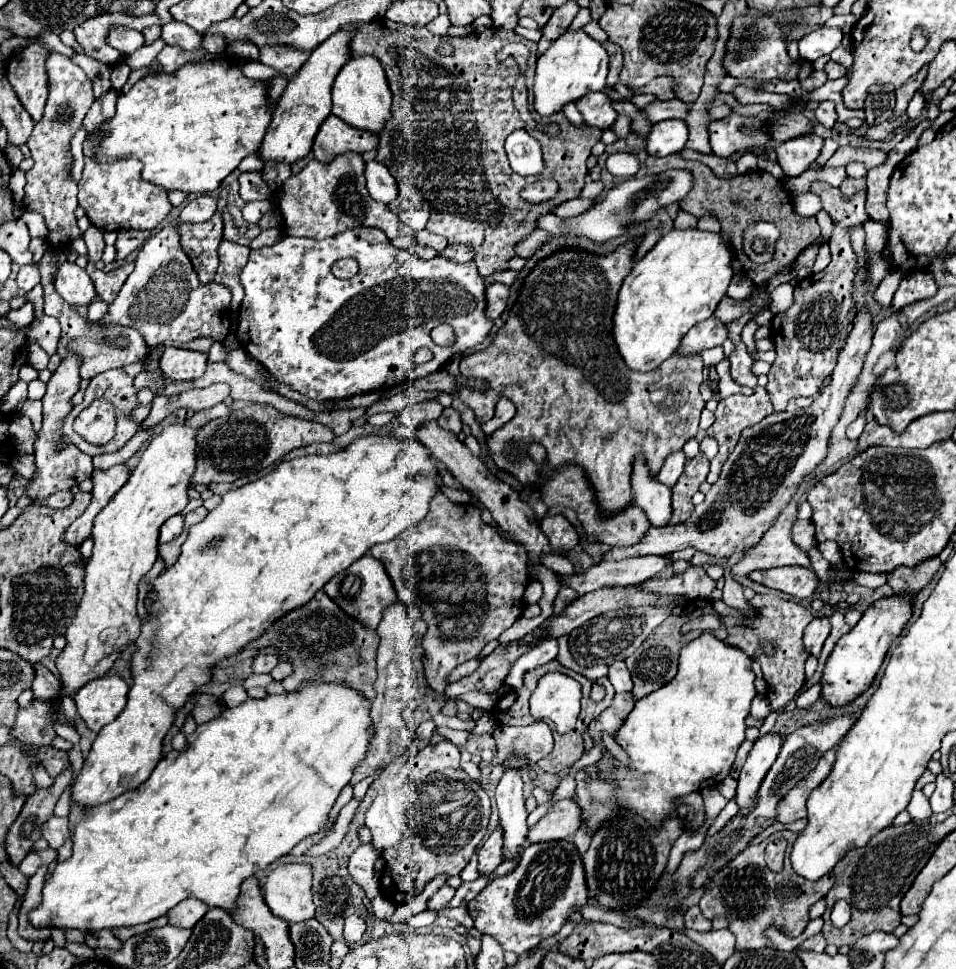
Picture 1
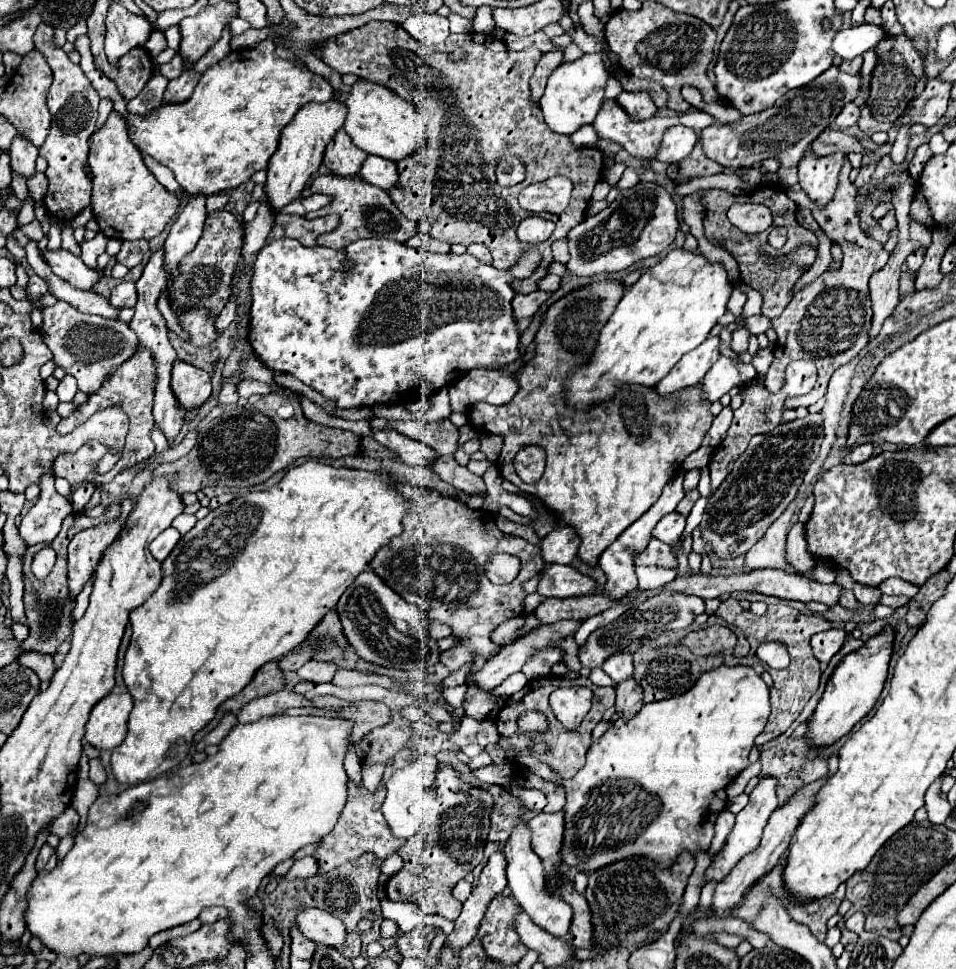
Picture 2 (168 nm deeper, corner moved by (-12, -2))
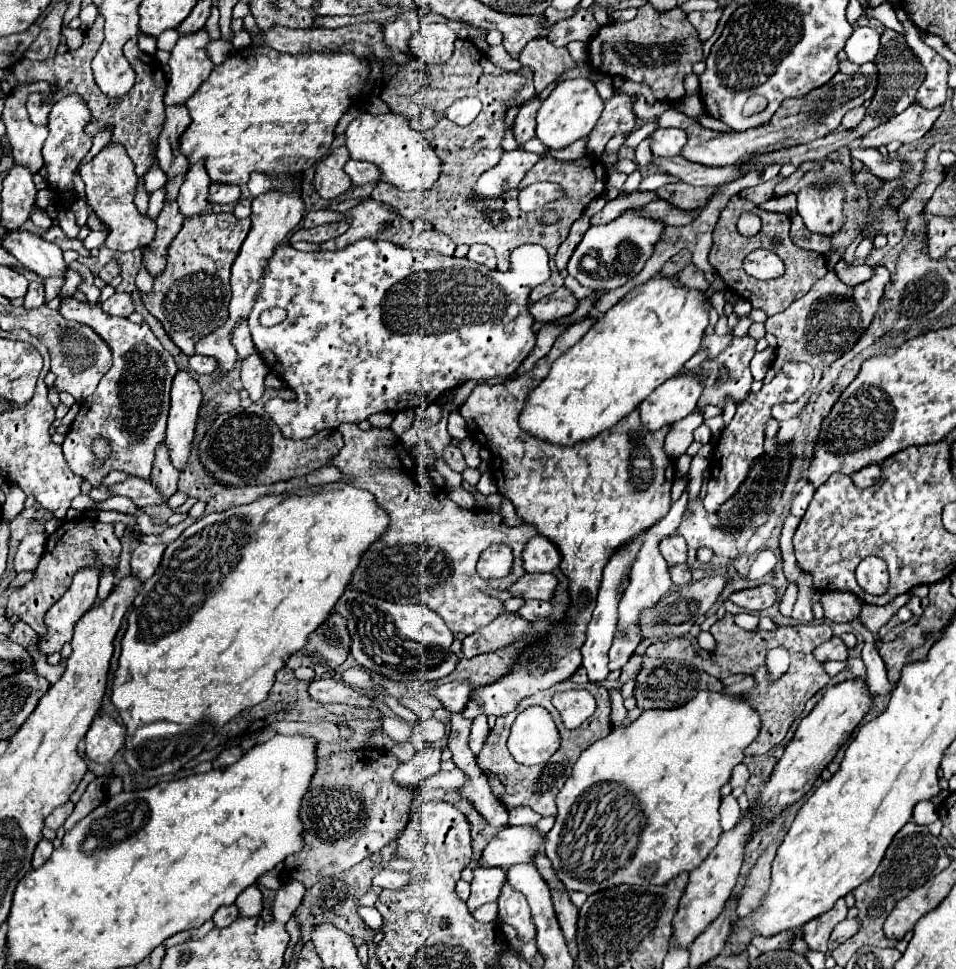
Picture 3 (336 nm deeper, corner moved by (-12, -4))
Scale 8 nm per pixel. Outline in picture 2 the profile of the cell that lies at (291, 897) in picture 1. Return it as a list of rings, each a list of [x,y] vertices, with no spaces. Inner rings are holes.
[[[302,907],[296,915],[296,923],[298,929],[318,945],[342,947],[342,941],[346,937],[344,923],[324,909]]]

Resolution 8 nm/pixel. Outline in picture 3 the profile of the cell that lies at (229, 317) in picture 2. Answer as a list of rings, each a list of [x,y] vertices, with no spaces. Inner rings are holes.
[[[194,355],[190,359],[190,369],[198,375],[210,375],[216,369],[216,359],[212,357],[202,357],[202,355]]]

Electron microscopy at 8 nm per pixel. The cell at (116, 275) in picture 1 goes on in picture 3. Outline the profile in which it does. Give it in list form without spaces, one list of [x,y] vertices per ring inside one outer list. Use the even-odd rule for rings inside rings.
[[[116,293],[102,303],[102,311],[108,315],[116,315],[116,317],[128,317],[134,313],[132,297],[128,293]]]

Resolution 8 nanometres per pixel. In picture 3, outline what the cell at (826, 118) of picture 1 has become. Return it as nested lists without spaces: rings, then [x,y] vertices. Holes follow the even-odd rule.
[[[856,107],[856,109],[848,111],[848,113],[844,115],[844,119],[842,119],[842,127],[844,127],[844,129],[854,129],[854,127],[862,121],[864,115],[866,115],[866,107]]]

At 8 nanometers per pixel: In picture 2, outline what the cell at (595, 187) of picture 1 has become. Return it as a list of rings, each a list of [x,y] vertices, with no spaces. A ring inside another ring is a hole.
[[[627,167],[619,180],[616,184],[616,188],[620,191],[623,189],[630,189],[637,185],[640,182],[638,176],[636,176],[636,172],[632,167]]]

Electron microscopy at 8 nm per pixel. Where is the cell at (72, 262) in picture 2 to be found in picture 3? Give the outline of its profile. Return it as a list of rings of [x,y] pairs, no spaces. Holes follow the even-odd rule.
[[[14,229],[4,237],[2,247],[44,279],[66,275],[62,249],[36,233]]]

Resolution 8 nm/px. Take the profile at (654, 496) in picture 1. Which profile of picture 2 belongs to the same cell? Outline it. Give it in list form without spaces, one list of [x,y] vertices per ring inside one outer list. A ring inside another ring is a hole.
[[[674,511],[674,513],[664,515],[664,517],[658,521],[658,525],[654,527],[654,533],[652,533],[652,535],[654,535],[656,539],[668,543],[668,545],[674,545],[674,543],[680,539],[680,535],[682,535],[684,525],[686,525],[686,517]]]

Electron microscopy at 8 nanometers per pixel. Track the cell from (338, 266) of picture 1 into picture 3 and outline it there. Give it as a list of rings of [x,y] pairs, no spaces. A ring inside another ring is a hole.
[[[374,199],[362,201],[358,207],[350,209],[348,213],[336,213],[336,211],[322,211],[322,213],[324,215],[314,215],[314,211],[310,211],[306,215],[306,219],[304,219],[304,227],[316,227],[316,225],[322,225],[322,223],[328,223],[328,221],[340,221],[344,217],[350,217],[350,229],[344,235],[340,235],[338,239],[332,239],[332,241],[328,241],[324,245],[306,241],[292,244],[298,251],[340,251],[340,249],[344,249],[344,247],[360,241],[360,239],[384,239],[384,241],[390,241],[394,245],[408,245],[408,239],[412,235],[412,223],[408,219],[404,219],[404,217],[400,219],[400,215],[394,209],[390,209],[388,205],[378,203]]]

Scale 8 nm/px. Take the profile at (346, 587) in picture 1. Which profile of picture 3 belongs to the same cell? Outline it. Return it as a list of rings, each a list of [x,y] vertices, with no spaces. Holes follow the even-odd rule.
[[[346,589],[334,609],[348,619],[352,657],[358,665],[390,681],[436,681],[450,675],[460,661],[454,653],[450,653],[454,633],[440,615],[426,605],[396,605]]]

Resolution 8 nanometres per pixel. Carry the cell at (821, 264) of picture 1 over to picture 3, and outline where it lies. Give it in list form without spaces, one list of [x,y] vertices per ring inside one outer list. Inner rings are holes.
[[[792,215],[790,239],[792,239],[792,243],[798,245],[800,249],[814,251],[822,255],[826,255],[832,249],[831,239],[808,231],[808,229],[804,227],[800,215]]]

